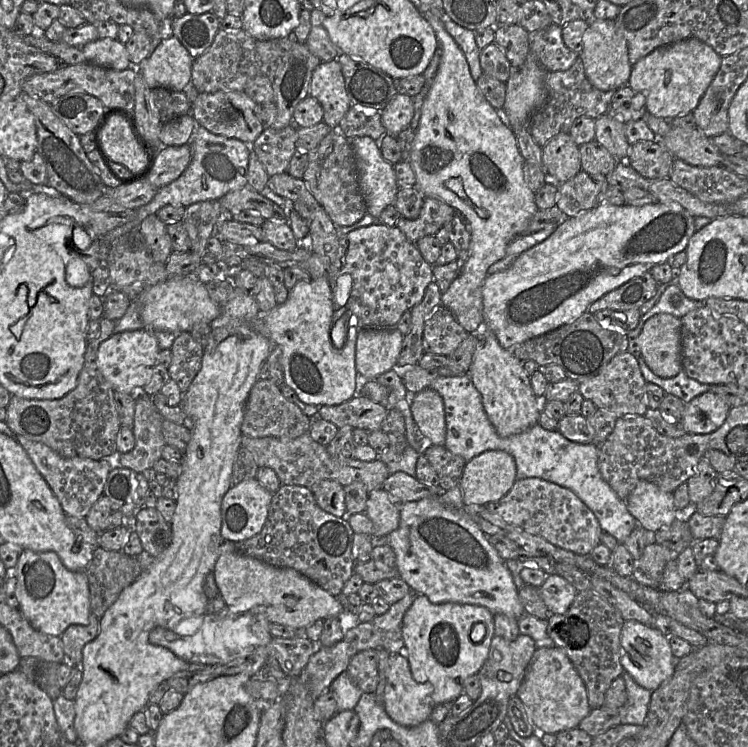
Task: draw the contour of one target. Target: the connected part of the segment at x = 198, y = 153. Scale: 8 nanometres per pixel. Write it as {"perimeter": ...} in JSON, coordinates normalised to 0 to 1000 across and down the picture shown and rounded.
{"perimeter":[[[265,167],[254,190],[257,197],[257,213],[245,233],[211,253],[205,266],[195,274],[183,280],[182,290],[147,309],[139,316],[146,327],[150,327],[159,316],[178,305],[186,305],[187,299],[199,288],[209,286],[217,277],[251,276],[275,268],[291,268],[303,258],[324,253],[332,246],[332,220],[336,203],[334,193],[321,187],[303,185],[285,179],[275,171]]]}

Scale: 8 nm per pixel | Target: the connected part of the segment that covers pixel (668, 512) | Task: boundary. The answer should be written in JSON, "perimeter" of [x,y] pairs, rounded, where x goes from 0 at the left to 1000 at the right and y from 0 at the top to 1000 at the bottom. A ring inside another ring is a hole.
{"perimeter":[[[864,643],[853,645],[836,675],[853,704],[868,712],[894,705],[910,689],[901,677],[900,661]]]}

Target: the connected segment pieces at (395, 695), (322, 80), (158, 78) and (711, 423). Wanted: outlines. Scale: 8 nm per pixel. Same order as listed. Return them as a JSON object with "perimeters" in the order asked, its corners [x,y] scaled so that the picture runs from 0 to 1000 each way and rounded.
{"perimeters":[[[[541,871],[540,876],[521,877],[512,944],[527,967],[553,973],[575,963],[579,926],[576,914],[559,914],[553,910]]],[[[452,80],[429,83],[422,90],[414,110],[413,129],[422,133],[430,142],[432,163],[444,173],[453,169],[471,141],[461,118],[460,103]]],[[[234,51],[218,52],[203,72],[182,91],[201,119],[219,118],[231,122],[246,122],[255,112],[258,78],[250,66]]],[[[943,525],[916,542],[910,566],[921,581],[947,581],[971,562],[977,544],[963,529]]]]}

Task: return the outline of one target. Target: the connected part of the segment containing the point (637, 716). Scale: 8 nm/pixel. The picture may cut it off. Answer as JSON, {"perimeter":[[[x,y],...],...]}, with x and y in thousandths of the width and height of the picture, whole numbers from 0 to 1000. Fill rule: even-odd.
{"perimeter":[[[834,898],[829,905],[836,913],[838,937],[828,950],[829,969],[861,971],[872,926],[854,918]]]}

